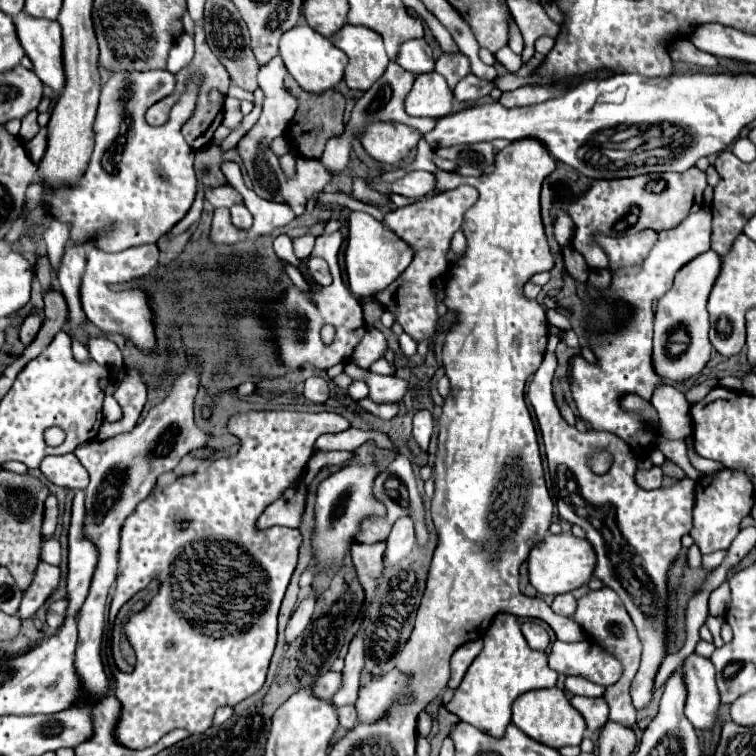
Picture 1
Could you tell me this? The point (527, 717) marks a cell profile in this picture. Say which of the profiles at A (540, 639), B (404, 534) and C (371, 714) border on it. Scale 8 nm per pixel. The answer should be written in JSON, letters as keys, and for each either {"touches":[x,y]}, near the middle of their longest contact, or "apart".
{"A":"apart","B":"apart","C":"apart"}

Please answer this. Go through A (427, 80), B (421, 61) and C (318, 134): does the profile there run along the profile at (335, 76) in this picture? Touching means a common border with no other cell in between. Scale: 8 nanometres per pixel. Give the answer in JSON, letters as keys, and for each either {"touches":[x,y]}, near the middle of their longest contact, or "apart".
{"A":"apart","B":"apart","C":{"touches":[305,89]}}

